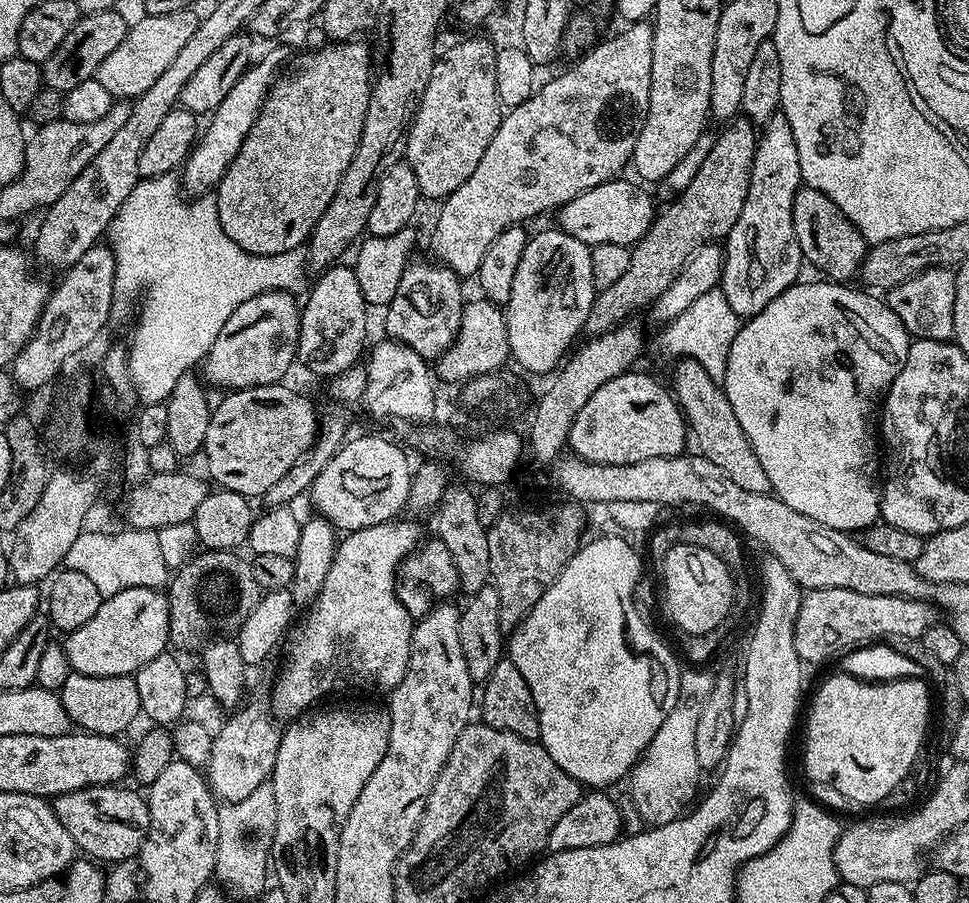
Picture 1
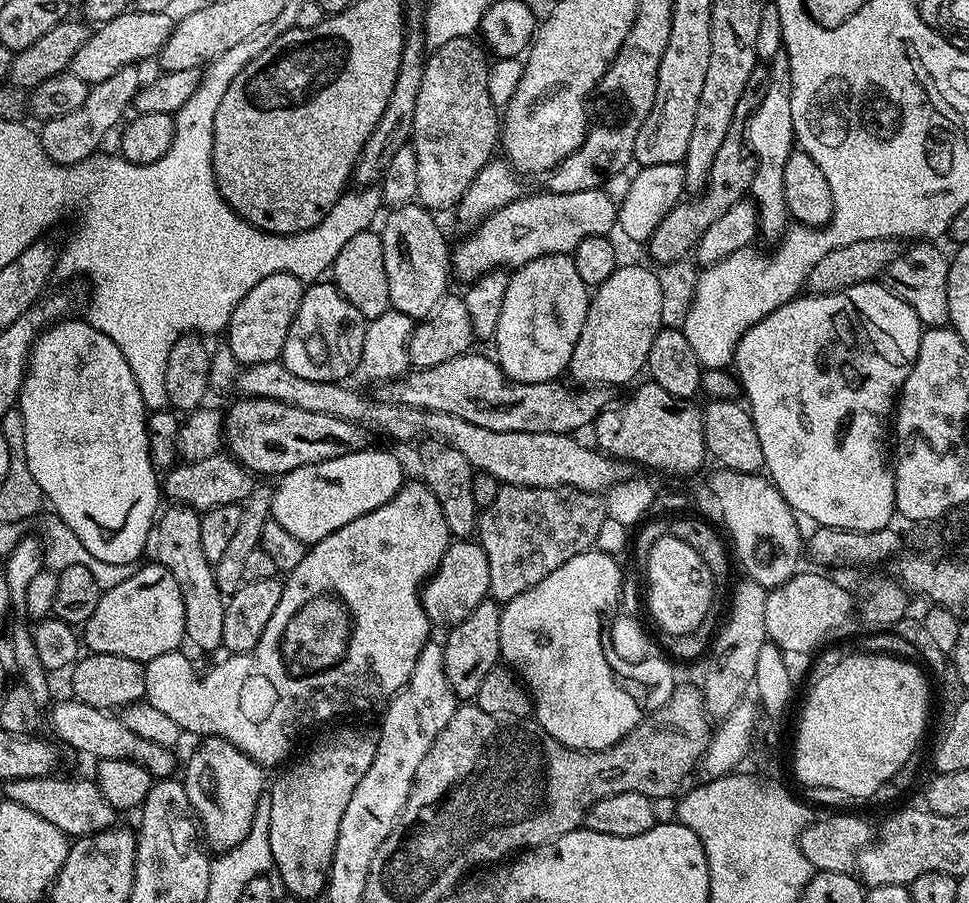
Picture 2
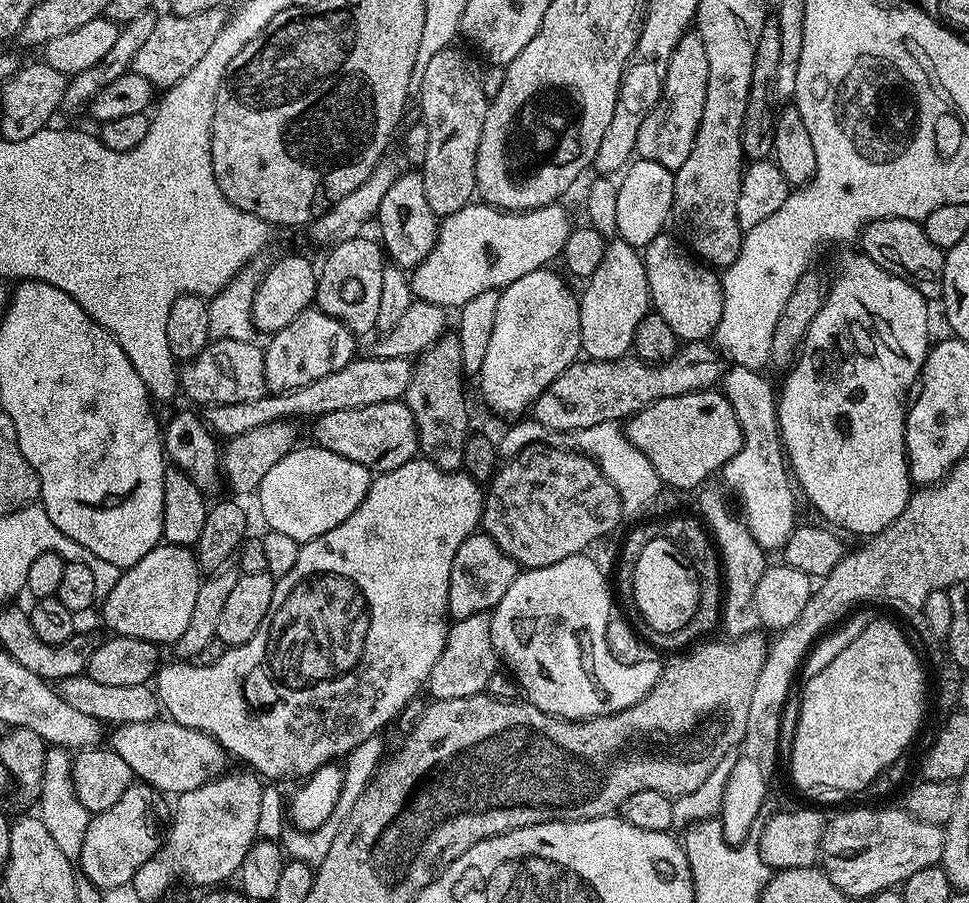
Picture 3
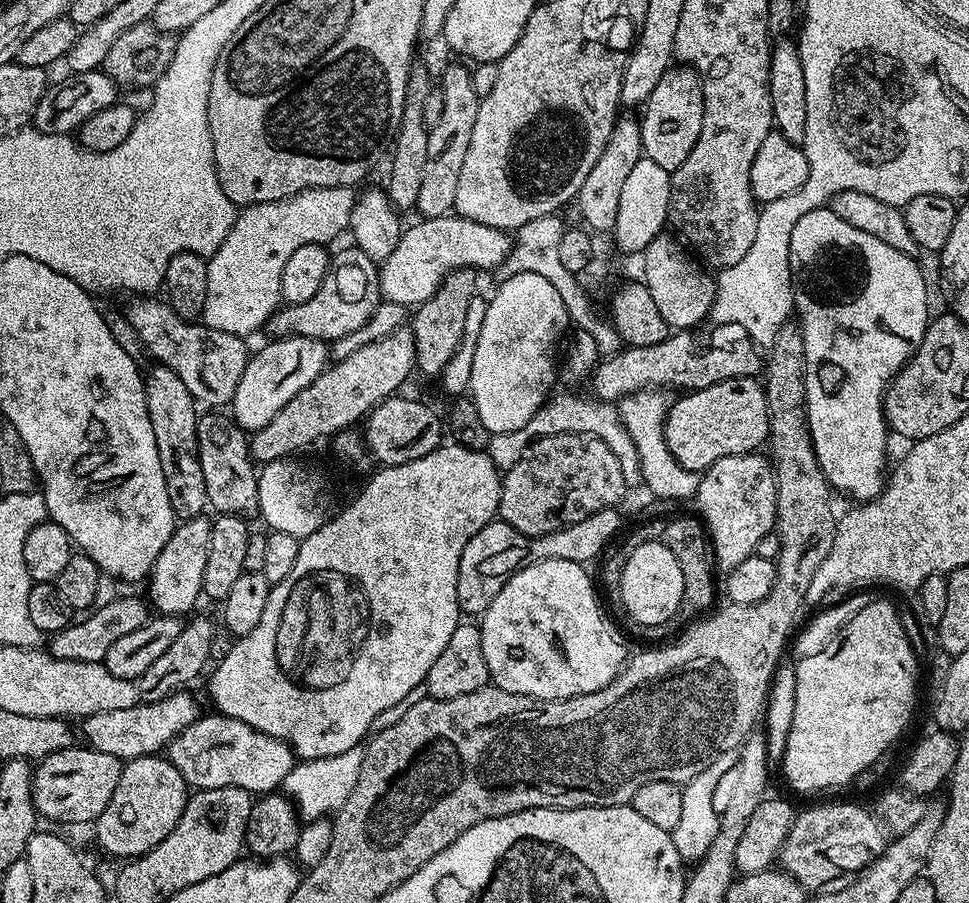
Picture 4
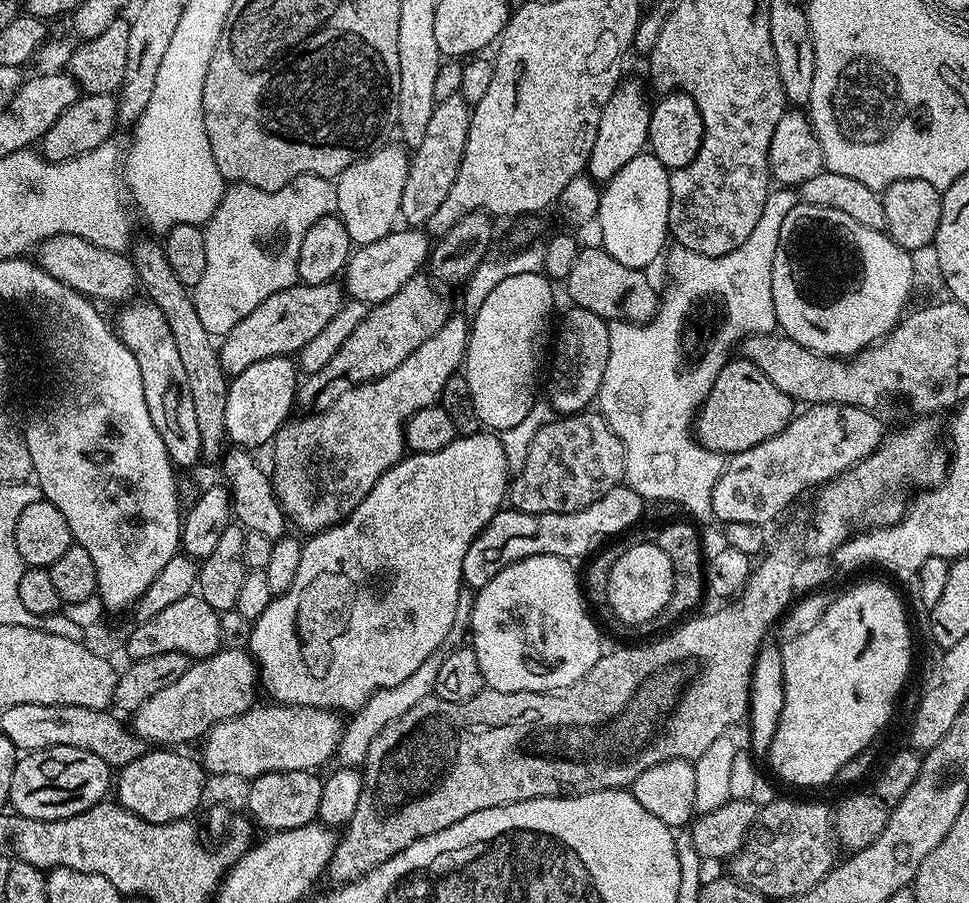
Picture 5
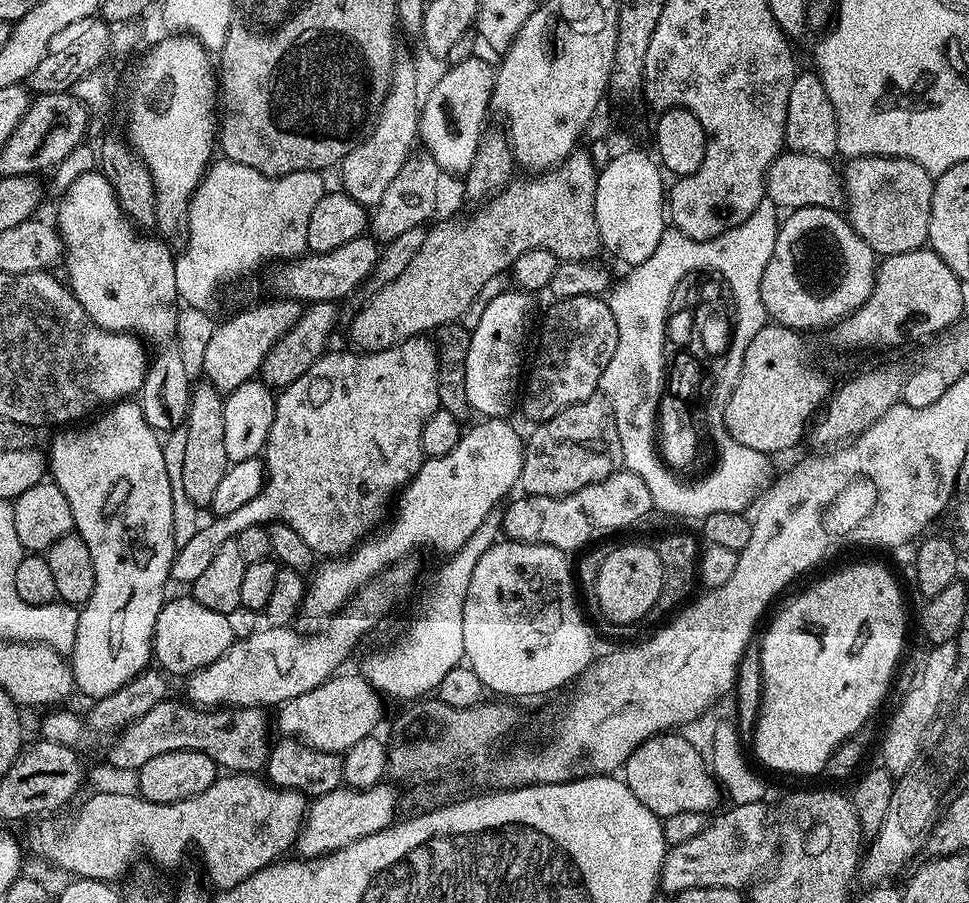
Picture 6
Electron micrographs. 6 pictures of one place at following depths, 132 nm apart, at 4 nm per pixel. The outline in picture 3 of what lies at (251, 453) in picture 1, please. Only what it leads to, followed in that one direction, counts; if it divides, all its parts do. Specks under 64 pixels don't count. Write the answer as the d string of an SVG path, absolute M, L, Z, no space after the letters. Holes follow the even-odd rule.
M403 399L374 402L374 406L365 408L334 410L334 414L315 417L313 424L316 424L312 428L315 447L334 450L334 454L350 458L350 462L358 462L376 474L398 470L398 466L417 459L420 452L418 426Z

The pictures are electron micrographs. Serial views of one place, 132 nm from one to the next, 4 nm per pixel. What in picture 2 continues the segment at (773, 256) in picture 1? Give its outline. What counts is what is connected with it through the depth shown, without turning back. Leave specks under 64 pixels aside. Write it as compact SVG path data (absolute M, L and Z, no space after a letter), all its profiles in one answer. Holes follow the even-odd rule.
M780 51L770 61L768 85L766 86L766 94L762 98L762 106L758 106L754 118L750 118L748 123L748 141L756 155L756 169L754 170L750 199L756 206L758 232L761 237L783 237L790 224L788 207L786 206L786 181L782 177L786 171L786 158L790 158L796 144L794 114L790 114L791 93L790 62L788 55L784 51Z

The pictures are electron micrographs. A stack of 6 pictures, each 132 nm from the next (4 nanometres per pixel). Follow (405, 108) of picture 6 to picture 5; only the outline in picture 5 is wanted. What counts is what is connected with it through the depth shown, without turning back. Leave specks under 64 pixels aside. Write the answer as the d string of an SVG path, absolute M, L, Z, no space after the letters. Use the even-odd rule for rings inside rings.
M385 146L379 148L372 156L367 156L364 160L354 162L342 170L342 174L335 177L335 186L337 188L337 208L341 222L346 226L346 234L350 234L353 245L369 244L378 242L386 238L397 227L400 220L400 207L402 206L402 186L406 186L406 174L410 156L403 147Z

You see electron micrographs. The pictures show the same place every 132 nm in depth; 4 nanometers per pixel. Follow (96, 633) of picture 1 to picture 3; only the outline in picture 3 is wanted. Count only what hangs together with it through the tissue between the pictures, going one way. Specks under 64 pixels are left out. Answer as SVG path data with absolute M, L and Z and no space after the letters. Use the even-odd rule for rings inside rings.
M161 542L154 550L150 550L150 554L146 554L146 558L142 558L142 562L123 569L116 578L116 585L109 590L104 600L104 624L109 628L107 631L118 636L142 638L157 646L175 645L176 640L182 638L186 631L200 589L202 573L195 551L182 544Z

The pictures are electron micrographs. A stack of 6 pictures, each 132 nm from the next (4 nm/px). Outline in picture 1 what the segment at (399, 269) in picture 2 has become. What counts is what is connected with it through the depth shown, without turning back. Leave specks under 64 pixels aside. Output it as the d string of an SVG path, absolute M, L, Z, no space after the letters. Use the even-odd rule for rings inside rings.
M409 263L408 268L402 274L402 280L398 282L398 294L388 303L384 316L384 328L387 339L397 340L400 344L405 344L410 350L414 350L418 355L425 358L435 358L441 356L446 349L454 342L458 334L458 326L462 322L462 310L466 303L464 288L461 277L457 276L449 268L441 266L439 263L416 264Z

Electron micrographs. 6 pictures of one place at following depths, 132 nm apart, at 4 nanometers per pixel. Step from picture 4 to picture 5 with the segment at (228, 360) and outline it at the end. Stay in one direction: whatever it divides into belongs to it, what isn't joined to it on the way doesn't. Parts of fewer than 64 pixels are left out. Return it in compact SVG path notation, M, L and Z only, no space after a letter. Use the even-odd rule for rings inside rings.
M55 236L44 240L35 249L34 260L42 270L46 270L46 274L50 274L50 278L58 278L58 282L69 284L75 292L81 292L93 302L109 300L120 306L131 301L138 292L136 267L125 253L99 248L77 236Z

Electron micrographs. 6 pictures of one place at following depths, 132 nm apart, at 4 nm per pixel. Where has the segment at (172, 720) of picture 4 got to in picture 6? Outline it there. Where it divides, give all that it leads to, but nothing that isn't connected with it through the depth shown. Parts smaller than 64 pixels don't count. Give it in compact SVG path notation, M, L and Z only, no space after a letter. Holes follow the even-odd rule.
M405 558L396 564L385 568L379 576L375 576L370 583L364 585L343 608L334 616L327 617L324 632L312 632L309 636L299 636L288 626L264 626L261 632L252 632L245 640L233 639L230 650L222 654L210 666L199 668L196 672L187 677L188 696L195 707L201 710L213 708L264 708L273 704L279 706L286 703L290 698L298 698L306 694L306 690L314 690L322 686L322 682L332 679L341 671L340 668L348 660L352 647L407 594L420 572L418 565L412 558Z

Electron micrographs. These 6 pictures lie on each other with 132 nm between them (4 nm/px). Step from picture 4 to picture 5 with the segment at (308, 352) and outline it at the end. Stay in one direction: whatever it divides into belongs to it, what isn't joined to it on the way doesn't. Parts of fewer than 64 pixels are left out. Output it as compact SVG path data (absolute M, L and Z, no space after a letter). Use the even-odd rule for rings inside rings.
M287 356L266 358L246 366L242 374L231 377L226 394L227 439L233 445L256 450L259 444L267 445L277 430L293 415L298 391L298 364Z

